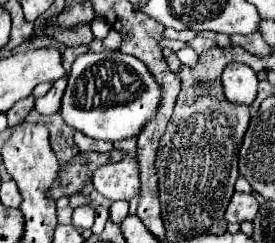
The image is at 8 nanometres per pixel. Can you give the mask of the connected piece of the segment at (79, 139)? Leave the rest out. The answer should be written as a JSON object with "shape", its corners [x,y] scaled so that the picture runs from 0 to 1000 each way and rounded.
{"shape":[[[284,539],[269,547],[269,588],[291,613],[291,630],[305,630],[305,621],[364,621],[364,630],[407,621],[407,597],[393,580],[342,580],[342,572],[313,564],[305,547],[284,547]]]}

